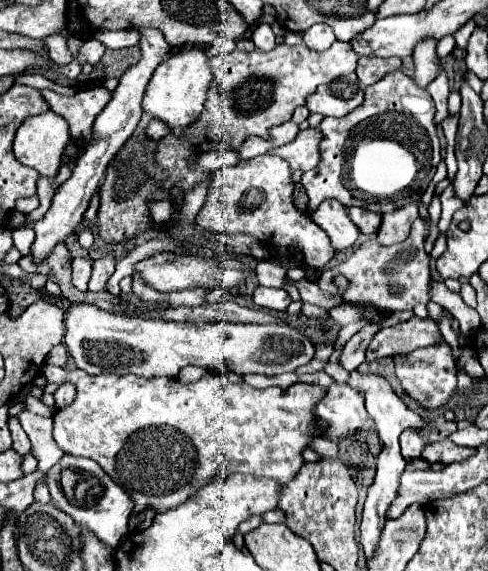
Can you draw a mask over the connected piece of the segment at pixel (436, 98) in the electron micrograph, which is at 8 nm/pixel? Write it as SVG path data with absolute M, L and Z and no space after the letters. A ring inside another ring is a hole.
M437 62L437 64L439 64L439 74L435 76L435 80L433 80L433 82L429 82L429 86L427 86L425 90L431 94L431 98L433 98L433 102L435 102L435 108L437 108L435 122L441 122L441 120L445 120L445 118L449 116L449 112L447 112L449 84L447 84L447 74L445 74L445 68L441 66L441 62Z

